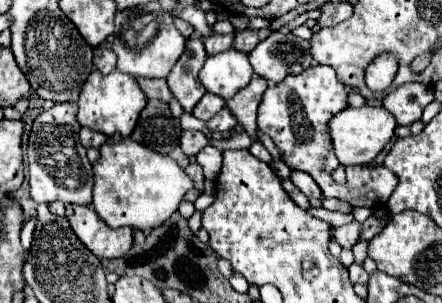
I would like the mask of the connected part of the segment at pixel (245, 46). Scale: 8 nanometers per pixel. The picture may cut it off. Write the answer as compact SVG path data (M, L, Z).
M262 28L262 30L242 30L242 32L236 32L234 48L236 48L236 50L244 50L244 52L252 52L254 46L256 46L258 42L262 42L268 34L272 34L270 28Z

